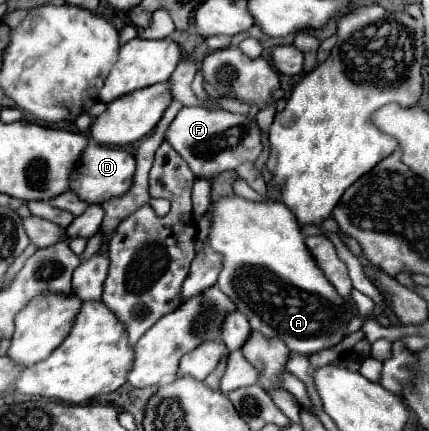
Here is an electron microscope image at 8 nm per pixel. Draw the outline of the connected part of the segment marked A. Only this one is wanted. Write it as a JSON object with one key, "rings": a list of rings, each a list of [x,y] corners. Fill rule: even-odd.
{"rings":[[[237,195],[215,203],[209,245],[225,257],[217,281],[219,289],[247,315],[253,331],[267,339],[283,339],[289,351],[311,357],[347,337],[347,327],[357,315],[357,307],[351,299],[339,297],[335,287],[327,283],[303,239],[305,235],[285,203],[253,203]]]}

